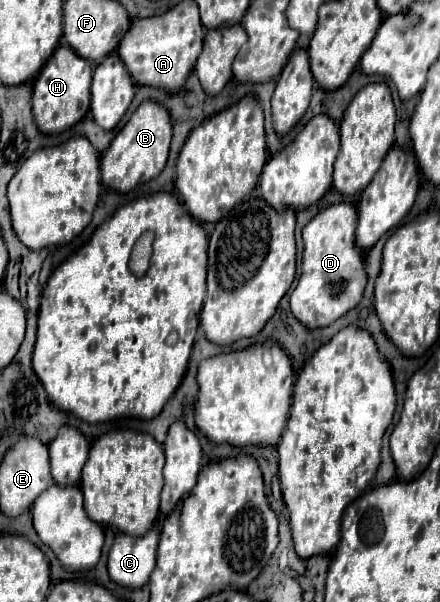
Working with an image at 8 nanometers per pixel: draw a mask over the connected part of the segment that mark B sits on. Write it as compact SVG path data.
M155 100L141 102L137 110L131 114L131 118L127 120L127 124L119 130L111 146L101 154L103 182L117 192L129 192L137 184L155 178L167 162L171 138L173 138L173 122L169 110Z

